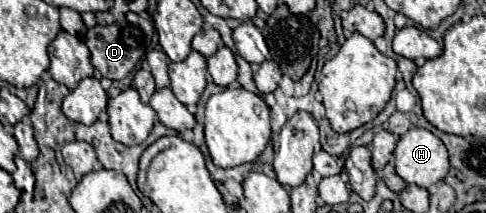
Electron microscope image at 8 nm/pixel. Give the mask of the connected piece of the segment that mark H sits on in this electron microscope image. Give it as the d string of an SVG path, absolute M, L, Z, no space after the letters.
M413 127L393 151L395 171L407 185L429 189L443 181L449 171L449 155L445 145L427 129Z

